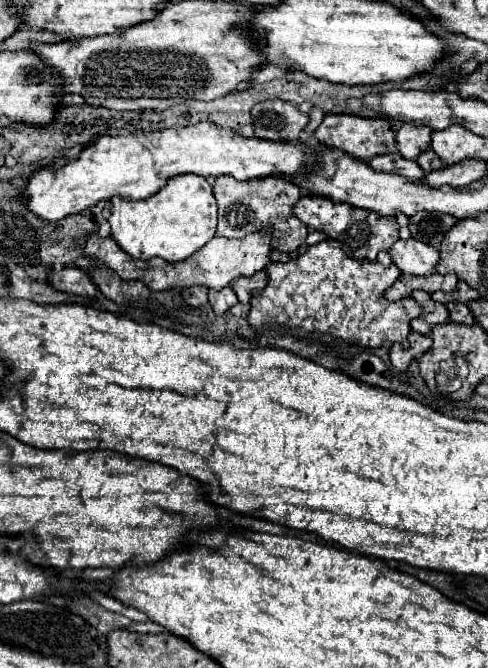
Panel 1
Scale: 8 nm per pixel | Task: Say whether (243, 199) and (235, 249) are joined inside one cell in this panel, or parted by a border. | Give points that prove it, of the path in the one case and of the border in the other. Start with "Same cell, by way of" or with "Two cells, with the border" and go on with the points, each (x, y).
Two cells, with the border (216, 235), (224, 238), (240, 239), (244, 236), (247, 236), (248, 234), (259, 232), (260, 230), (270, 229), (272, 235), (271, 245), (273, 251)

